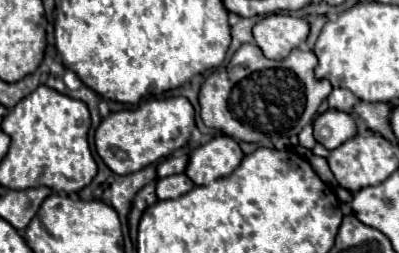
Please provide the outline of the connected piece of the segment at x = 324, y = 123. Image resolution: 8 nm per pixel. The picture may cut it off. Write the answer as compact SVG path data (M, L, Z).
M329 109L327 113L315 117L315 139L323 143L327 149L339 147L355 133L357 133L357 123L351 113Z

